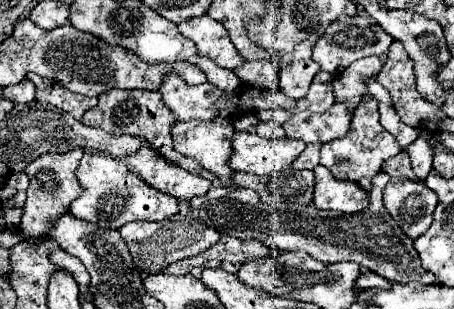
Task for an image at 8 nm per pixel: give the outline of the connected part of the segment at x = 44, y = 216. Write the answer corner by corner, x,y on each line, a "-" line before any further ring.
75,148
65,154
41,154
25,168
31,184
27,188
27,200
23,208
23,218
19,226
21,238
39,238
49,230
49,224
59,218
59,214
69,210
69,204
81,194
81,186
75,180
75,168
83,156
81,148

